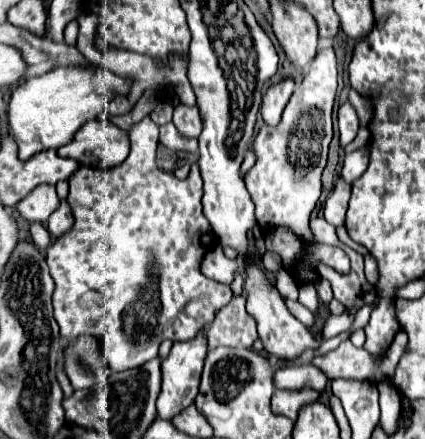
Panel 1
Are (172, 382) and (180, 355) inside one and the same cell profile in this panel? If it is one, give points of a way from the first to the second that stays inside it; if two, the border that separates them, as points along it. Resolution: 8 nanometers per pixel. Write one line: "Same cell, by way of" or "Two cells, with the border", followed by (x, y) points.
Same cell, by way of (175, 369)

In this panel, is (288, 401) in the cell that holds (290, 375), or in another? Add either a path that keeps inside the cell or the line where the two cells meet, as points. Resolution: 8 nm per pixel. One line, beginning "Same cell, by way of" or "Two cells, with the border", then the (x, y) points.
Two cells, with the border (276, 389), (278, 389), (278, 391), (293, 391), (300, 390), (301, 388), (312, 388), (313, 390), (318, 390), (320, 393)

